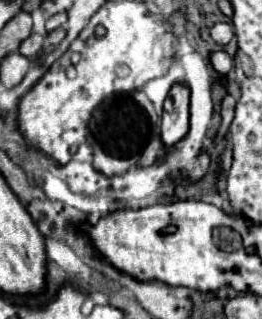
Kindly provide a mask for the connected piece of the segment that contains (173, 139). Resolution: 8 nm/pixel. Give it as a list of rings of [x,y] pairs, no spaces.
[[[173,85],[163,105],[161,141],[165,147],[175,147],[189,131],[189,89]]]

